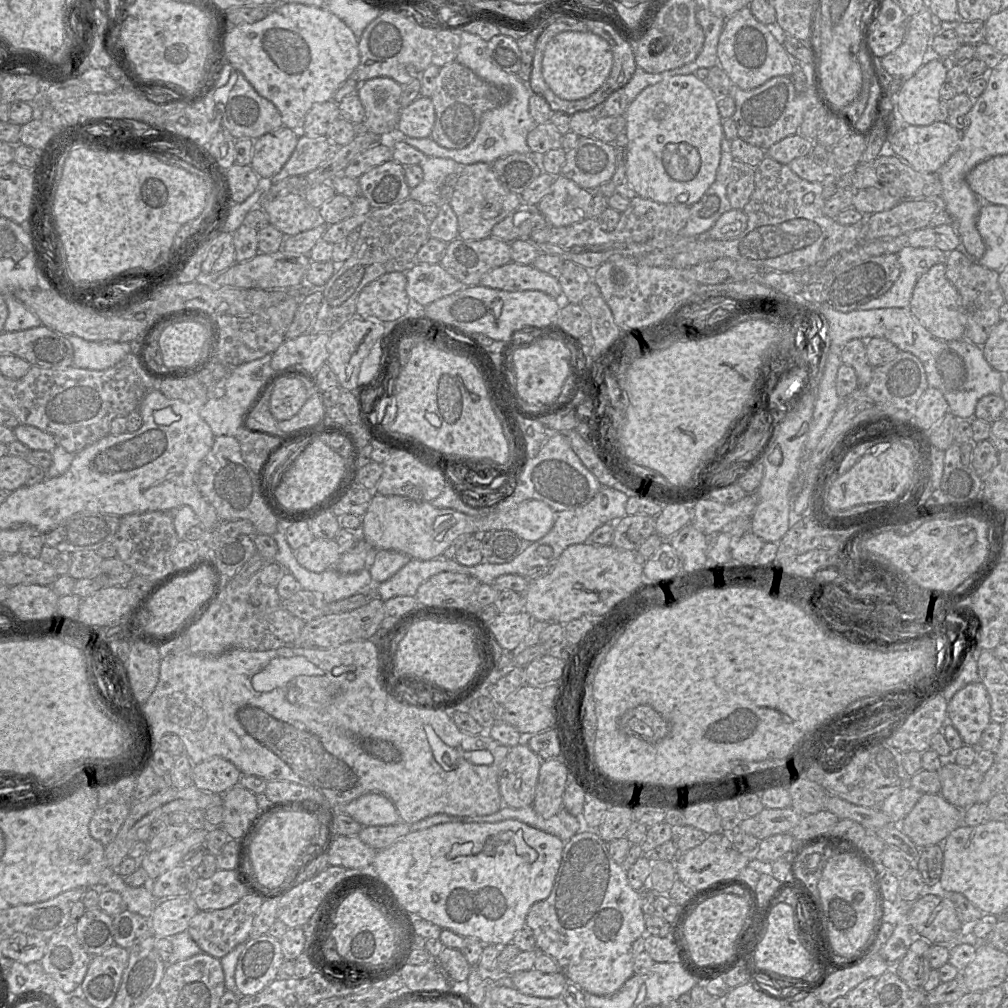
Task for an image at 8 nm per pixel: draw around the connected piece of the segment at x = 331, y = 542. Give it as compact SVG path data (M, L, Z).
M314 538L311 543L303 545L295 551L298 563L311 572L324 572L333 568L339 561L341 555L341 548L334 539Z

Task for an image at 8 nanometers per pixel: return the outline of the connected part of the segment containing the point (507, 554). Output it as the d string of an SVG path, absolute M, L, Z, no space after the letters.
M490 530L479 537L485 562L507 563L522 552L522 538L510 530Z

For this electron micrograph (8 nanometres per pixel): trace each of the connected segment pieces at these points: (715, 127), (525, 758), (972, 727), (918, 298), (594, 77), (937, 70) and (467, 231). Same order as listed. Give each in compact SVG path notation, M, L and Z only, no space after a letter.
M687 74L676 75L648 86L642 90L634 101L627 107L624 113L624 119L626 121L625 134L628 138L628 144L625 148L626 177L635 193L642 198L650 199L661 204L685 204L690 207L698 202L716 179L716 173L721 159L721 142L724 138L722 128L723 119L718 110L718 100L706 83L698 79L695 74Z
M525 741L510 748L499 771L499 792L504 805L522 808L533 804L541 762Z
M982 682L958 690L947 705L947 723L952 724L965 745L977 747L990 718L990 699Z
M944 263L935 264L918 279L908 309L934 337L941 340L965 339L960 296L946 277Z
M565 31L555 35L545 47L542 76L557 98L575 101L595 93L607 80L613 64L608 42L591 32Z
M934 58L929 62L925 63L912 77L904 80L901 83L900 88L896 93L896 114L895 121L897 124L896 117L904 125L911 126L929 126L936 121L938 106L940 103L940 91L944 83L946 82L946 76L948 72L948 66L942 58Z
M474 163L462 166L449 203L457 216L457 238L474 241L491 236L493 227L520 203L521 195L509 191L499 182L491 164Z

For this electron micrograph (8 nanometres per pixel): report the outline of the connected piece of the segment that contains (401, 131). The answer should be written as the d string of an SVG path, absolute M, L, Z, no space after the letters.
M419 96L400 111L396 134L412 138L431 136L435 123L435 109L431 98Z

